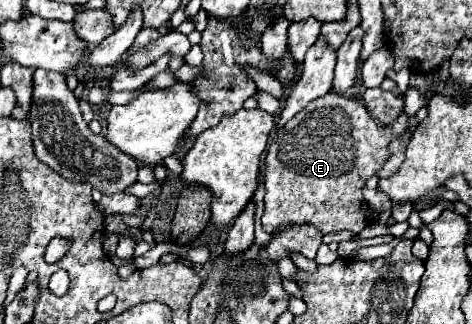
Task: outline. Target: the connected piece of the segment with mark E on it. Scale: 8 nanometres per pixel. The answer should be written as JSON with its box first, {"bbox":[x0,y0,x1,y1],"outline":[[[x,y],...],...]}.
{"bbox":[262,92,408,234],"outline":[[[328,92],[326,96],[310,102],[310,106],[306,106],[306,110],[300,110],[290,122],[286,122],[286,126],[282,126],[280,130],[274,132],[274,138],[272,138],[272,144],[268,146],[268,152],[266,152],[266,160],[264,160],[264,188],[266,188],[266,194],[264,194],[264,216],[262,216],[262,226],[266,232],[272,232],[276,226],[280,224],[286,224],[286,222],[292,222],[292,224],[312,224],[316,226],[322,234],[330,234],[330,232],[340,232],[340,230],[350,230],[354,234],[358,234],[362,228],[366,228],[370,224],[370,210],[362,210],[362,204],[364,204],[364,196],[362,196],[362,188],[366,184],[366,180],[370,176],[374,176],[380,166],[384,164],[384,160],[388,158],[386,150],[388,150],[388,144],[394,136],[400,136],[404,132],[408,124],[408,118],[406,114],[402,114],[392,126],[380,126],[376,124],[376,120],[368,114],[366,106],[362,102],[354,102],[354,100],[348,100],[340,94],[334,94],[334,92]]]}

